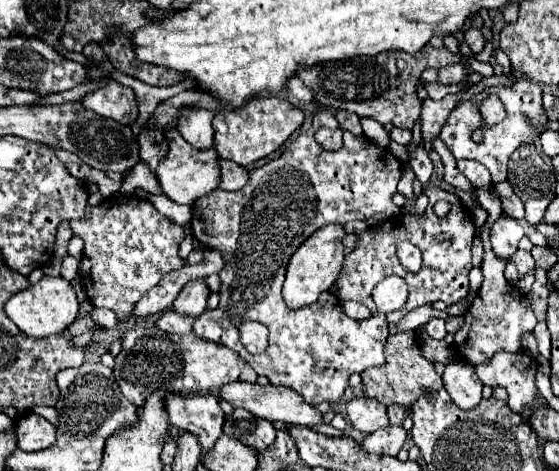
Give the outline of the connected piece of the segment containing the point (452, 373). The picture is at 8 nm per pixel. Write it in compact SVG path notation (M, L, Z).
M448 363L446 371L442 373L442 381L444 381L444 389L460 409L468 411L480 403L482 383L474 373L472 365Z

